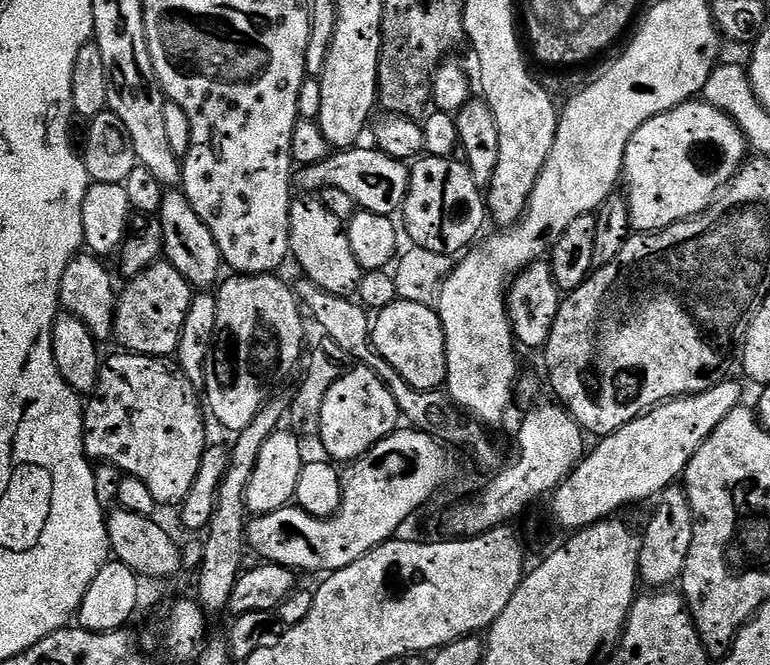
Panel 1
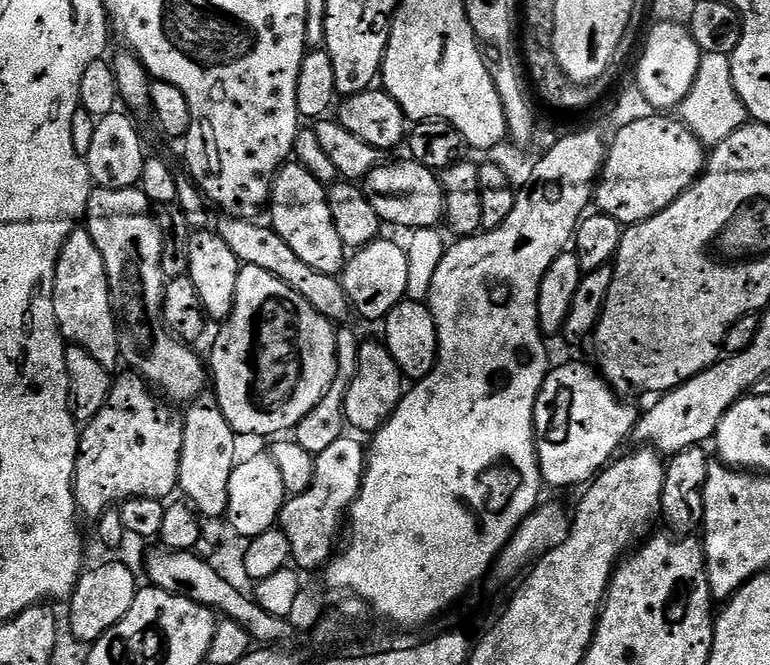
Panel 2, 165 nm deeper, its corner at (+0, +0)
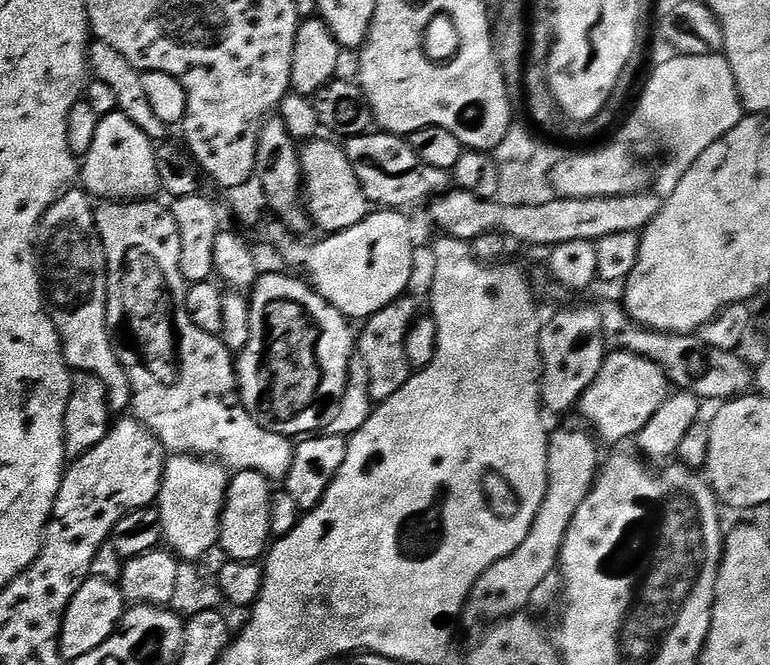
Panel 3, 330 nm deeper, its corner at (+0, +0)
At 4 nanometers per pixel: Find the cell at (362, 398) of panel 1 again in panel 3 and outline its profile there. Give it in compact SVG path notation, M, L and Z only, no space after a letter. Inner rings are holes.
M401 298L390 306L386 306L378 314L369 316L363 321L358 332L358 355L362 362L366 362L366 371L370 374L370 398L373 402L379 402L390 398L390 394L398 394L402 386L406 386L408 377L414 369L406 356L406 340L408 329L416 323L417 301L412 298Z

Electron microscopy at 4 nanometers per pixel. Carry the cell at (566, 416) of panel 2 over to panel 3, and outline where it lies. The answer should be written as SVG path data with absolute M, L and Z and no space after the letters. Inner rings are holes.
M612 350L605 355L598 378L594 378L592 385L580 395L578 412L589 420L587 423L605 445L616 444L631 436L632 439L639 437L642 426L646 426L646 422L658 414L658 406L662 406L669 395L670 385L666 374L654 366L654 362L638 358L638 354Z

